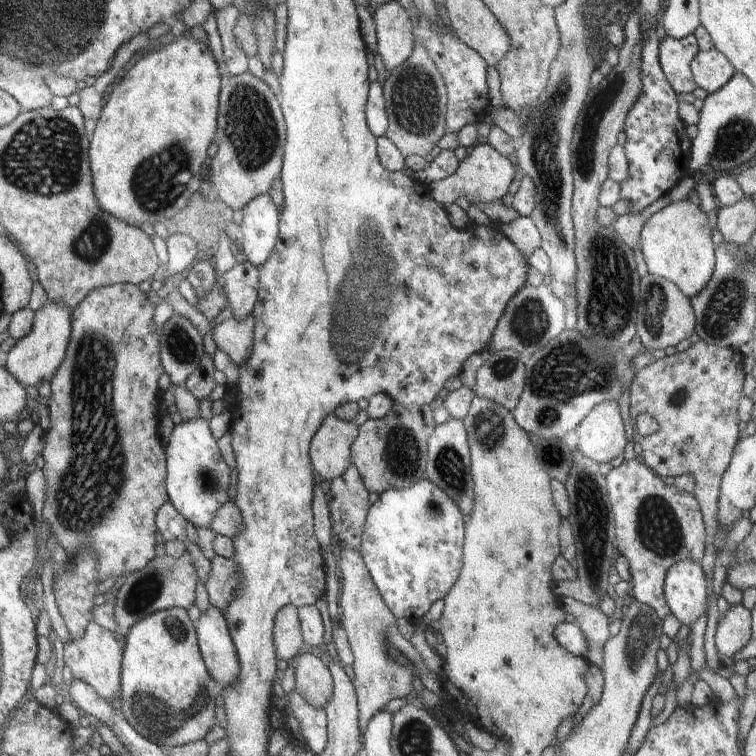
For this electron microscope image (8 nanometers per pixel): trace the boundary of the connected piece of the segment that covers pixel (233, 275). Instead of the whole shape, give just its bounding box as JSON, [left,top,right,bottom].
[223,261,259,322]

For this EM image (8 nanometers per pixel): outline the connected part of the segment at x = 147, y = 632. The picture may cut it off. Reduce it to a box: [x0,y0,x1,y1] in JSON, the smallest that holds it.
[117,607,223,750]

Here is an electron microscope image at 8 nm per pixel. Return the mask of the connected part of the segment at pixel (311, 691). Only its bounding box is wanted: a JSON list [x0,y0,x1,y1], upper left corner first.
[293,652,334,710]

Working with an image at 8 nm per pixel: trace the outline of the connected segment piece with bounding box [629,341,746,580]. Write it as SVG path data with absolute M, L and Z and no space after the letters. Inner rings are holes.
M697 341L688 349L677 352L671 356L665 356L641 368L629 389L630 416L633 428L633 440L642 448L642 462L659 477L668 478L690 474L694 478L694 495L700 506L700 512L704 518L706 531L706 550L700 561L702 571L707 579L713 580L716 559L716 545L720 540L720 524L716 518L718 508L718 496L721 486L721 478L728 468L734 447L741 440L738 432L738 402L743 396L742 387L746 376L744 375L744 361L739 349L720 348L710 346L704 341ZM640 414L650 414L656 424L660 426L658 432L649 436L642 436L636 427L636 418Z

